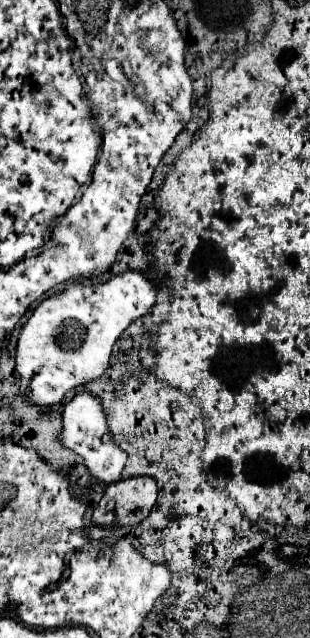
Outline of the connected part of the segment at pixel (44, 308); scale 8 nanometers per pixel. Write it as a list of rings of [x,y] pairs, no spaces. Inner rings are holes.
[[[134,270],[124,272],[120,276],[112,276],[102,284],[92,284],[92,282],[72,284],[62,294],[44,300],[34,310],[34,314],[24,324],[18,336],[16,372],[20,374],[20,396],[24,396],[30,404],[48,408],[62,402],[66,392],[82,388],[84,384],[104,376],[116,338],[128,328],[130,322],[144,316],[154,302],[156,302],[156,288],[148,278],[144,278],[140,272]]]

